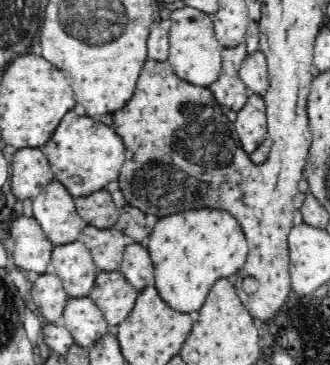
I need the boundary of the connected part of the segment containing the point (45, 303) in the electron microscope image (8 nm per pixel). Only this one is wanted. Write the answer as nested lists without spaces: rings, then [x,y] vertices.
[[[49,271],[39,274],[32,283],[31,296],[42,317],[46,317],[50,324],[60,323],[70,297],[56,274]]]

